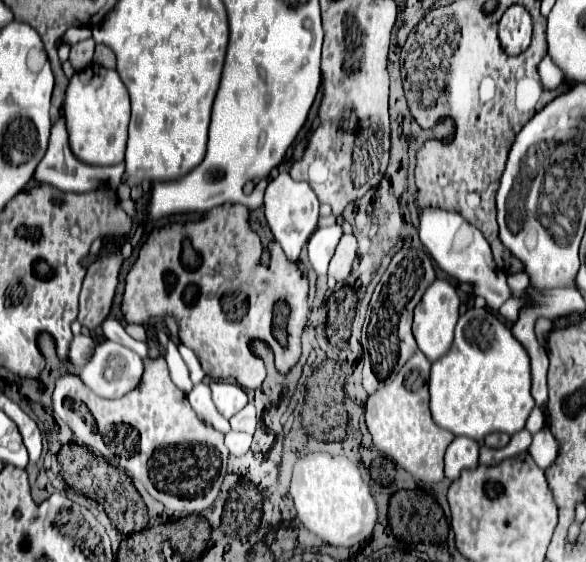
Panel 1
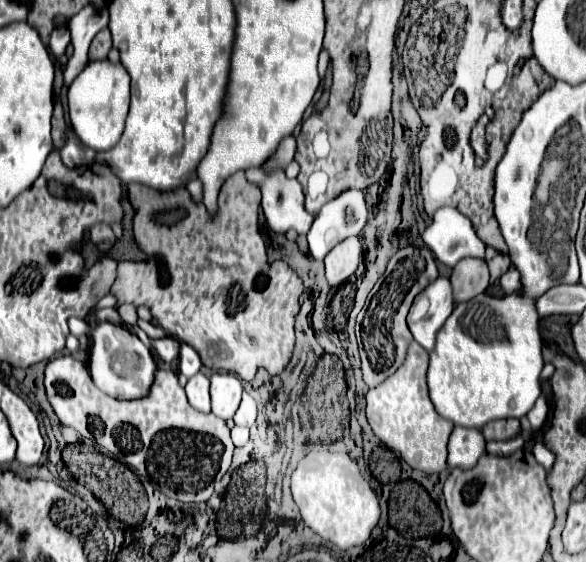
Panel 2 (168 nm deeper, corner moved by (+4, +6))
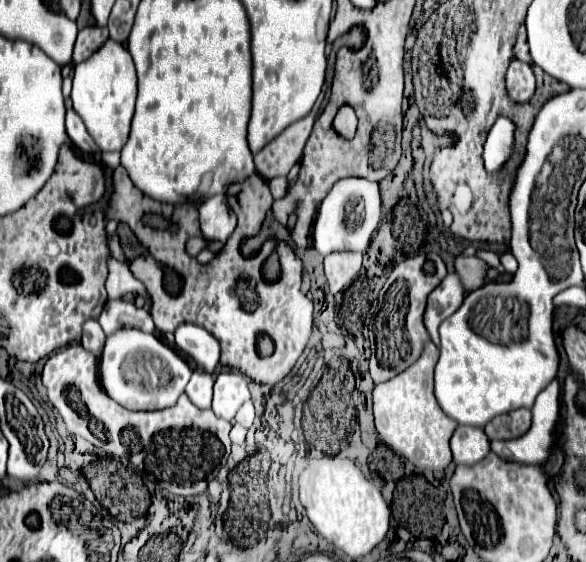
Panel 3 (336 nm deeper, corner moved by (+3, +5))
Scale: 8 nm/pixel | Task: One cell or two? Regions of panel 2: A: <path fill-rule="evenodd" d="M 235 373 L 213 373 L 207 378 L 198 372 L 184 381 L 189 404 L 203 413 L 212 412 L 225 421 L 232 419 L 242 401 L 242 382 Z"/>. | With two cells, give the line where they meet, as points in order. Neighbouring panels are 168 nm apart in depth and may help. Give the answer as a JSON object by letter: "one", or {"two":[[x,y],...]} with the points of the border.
{"A":{"two":[[210,378],[209,400],[211,411]]}}

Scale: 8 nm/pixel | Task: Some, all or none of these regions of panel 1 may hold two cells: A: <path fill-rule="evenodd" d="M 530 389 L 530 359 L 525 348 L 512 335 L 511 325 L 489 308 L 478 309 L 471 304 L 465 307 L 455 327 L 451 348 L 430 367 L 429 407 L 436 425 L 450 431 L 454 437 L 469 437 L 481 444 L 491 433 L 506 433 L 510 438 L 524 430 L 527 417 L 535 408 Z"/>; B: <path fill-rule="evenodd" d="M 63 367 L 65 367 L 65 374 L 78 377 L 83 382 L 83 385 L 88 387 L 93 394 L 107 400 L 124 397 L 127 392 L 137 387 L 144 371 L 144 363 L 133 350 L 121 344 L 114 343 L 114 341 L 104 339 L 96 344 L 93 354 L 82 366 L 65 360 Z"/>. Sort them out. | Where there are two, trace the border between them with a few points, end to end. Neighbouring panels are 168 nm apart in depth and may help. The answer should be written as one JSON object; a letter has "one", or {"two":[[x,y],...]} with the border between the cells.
{"A":"one","B":"one"}

